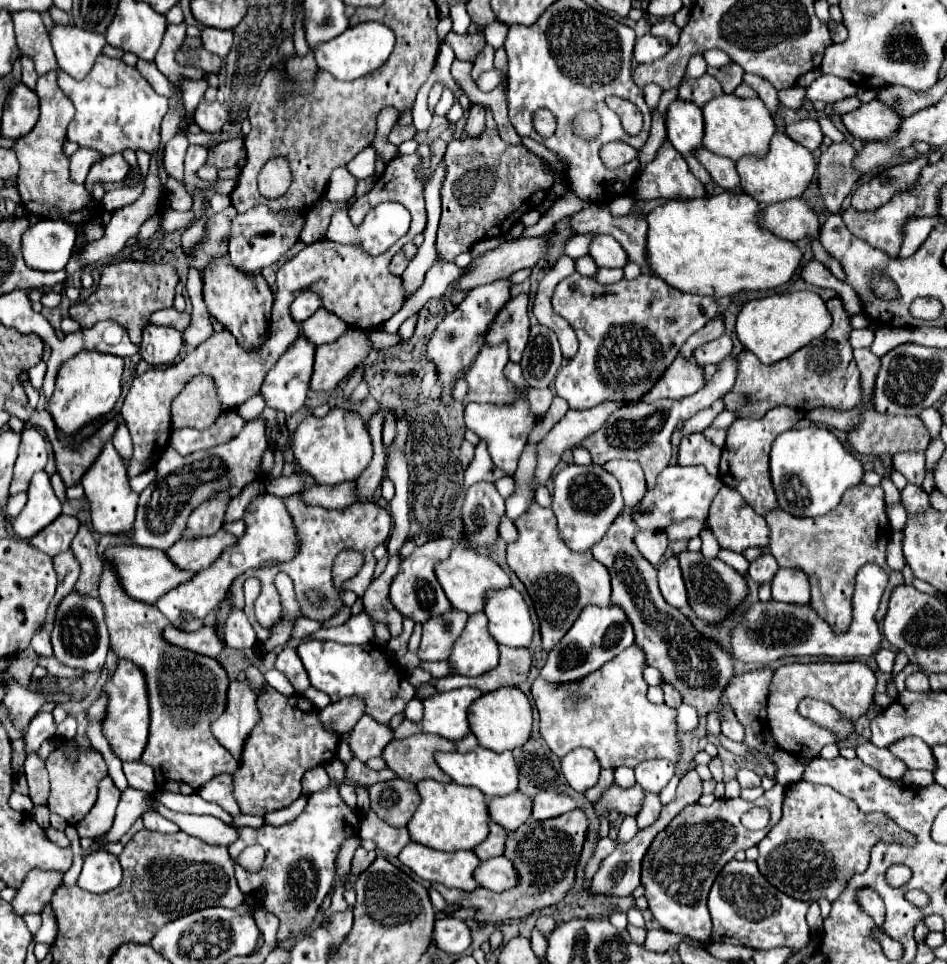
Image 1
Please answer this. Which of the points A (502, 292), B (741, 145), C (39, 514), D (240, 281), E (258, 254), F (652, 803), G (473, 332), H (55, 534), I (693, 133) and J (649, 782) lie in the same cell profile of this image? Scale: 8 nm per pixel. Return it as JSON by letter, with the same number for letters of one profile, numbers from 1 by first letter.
{"A":1,"B":2,"C":3,"D":4,"E":5,"F":6,"G":1,"H":7,"I":8,"J":9}

